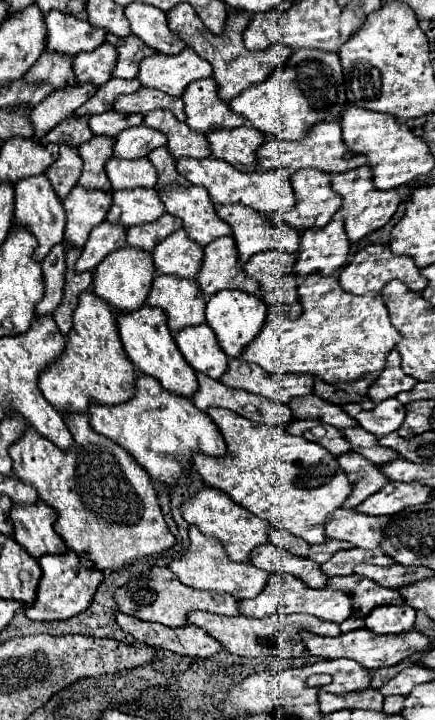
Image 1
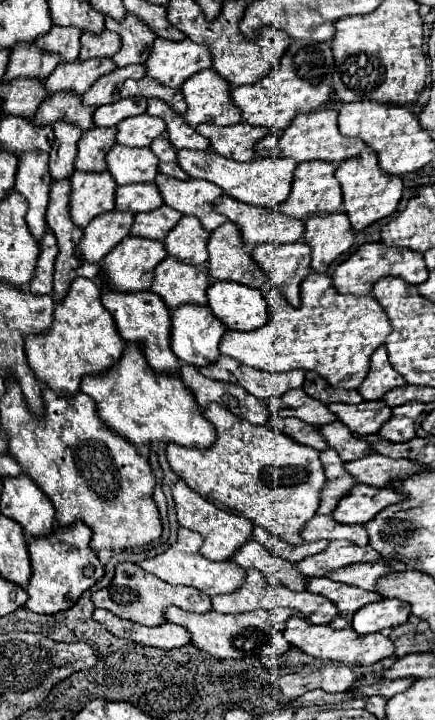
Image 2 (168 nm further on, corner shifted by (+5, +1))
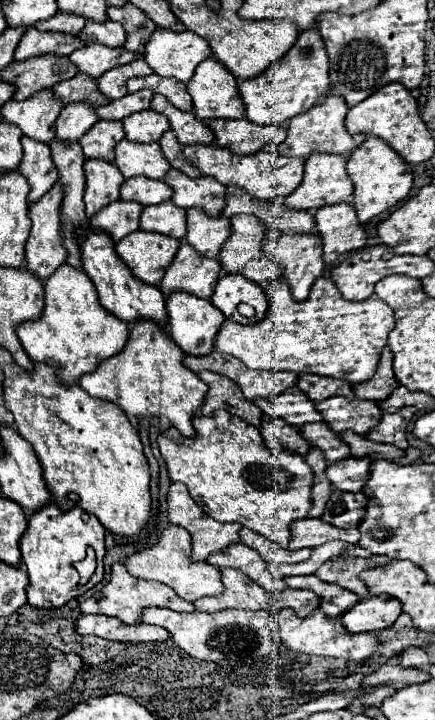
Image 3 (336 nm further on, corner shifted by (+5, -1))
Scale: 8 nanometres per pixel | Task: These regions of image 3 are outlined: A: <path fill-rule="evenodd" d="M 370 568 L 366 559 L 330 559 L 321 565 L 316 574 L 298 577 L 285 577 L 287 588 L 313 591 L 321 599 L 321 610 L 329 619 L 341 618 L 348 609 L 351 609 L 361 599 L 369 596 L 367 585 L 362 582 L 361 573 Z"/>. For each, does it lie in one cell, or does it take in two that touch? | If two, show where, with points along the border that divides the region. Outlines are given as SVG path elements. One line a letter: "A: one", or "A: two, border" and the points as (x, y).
A: two, border (314, 574), (323, 581), (335, 583), (351, 590), (361, 598)

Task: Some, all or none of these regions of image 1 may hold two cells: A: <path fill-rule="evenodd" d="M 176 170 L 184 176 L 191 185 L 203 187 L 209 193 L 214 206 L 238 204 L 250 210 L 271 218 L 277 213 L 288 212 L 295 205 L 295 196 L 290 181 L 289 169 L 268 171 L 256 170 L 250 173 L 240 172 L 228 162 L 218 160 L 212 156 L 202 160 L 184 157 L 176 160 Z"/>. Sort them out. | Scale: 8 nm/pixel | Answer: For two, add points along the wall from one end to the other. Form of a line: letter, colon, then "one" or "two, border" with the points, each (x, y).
A: one

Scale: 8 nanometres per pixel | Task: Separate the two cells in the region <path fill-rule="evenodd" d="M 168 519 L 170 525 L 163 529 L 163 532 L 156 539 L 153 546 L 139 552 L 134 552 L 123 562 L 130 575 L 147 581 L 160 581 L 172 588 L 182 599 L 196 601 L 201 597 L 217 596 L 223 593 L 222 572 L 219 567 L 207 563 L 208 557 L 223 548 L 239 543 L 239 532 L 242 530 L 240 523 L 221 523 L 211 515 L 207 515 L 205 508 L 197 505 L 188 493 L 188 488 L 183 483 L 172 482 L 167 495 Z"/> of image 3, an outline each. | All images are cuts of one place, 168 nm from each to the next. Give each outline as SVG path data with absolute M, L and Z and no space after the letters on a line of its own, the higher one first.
M172 482L167 495L168 519L170 524L184 527L192 539L192 552L190 559L194 562L207 562L208 557L223 548L239 543L239 532L242 530L240 523L221 523L211 515L207 515L205 508L197 505L188 493L188 488L183 483Z
M170 524L156 539L153 546L134 552L123 562L130 575L147 581L160 581L172 588L182 599L196 601L201 597L217 596L223 593L222 572L207 562L194 562L190 559L192 539L190 533L178 525Z

